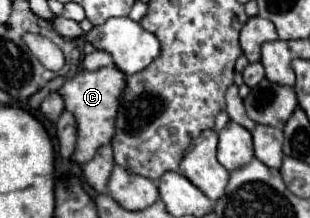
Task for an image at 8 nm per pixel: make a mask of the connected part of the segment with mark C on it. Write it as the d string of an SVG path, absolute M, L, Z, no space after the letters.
M114 66L110 68L100 68L94 72L82 70L78 74L74 74L72 78L68 78L60 88L58 94L64 100L64 108L70 110L78 122L78 140L76 140L76 150L72 160L78 164L86 164L90 158L94 158L96 150L100 146L110 144L112 136L114 136L114 122L116 122L116 114L118 114L118 98L124 92L126 86L126 76L116 70Z

